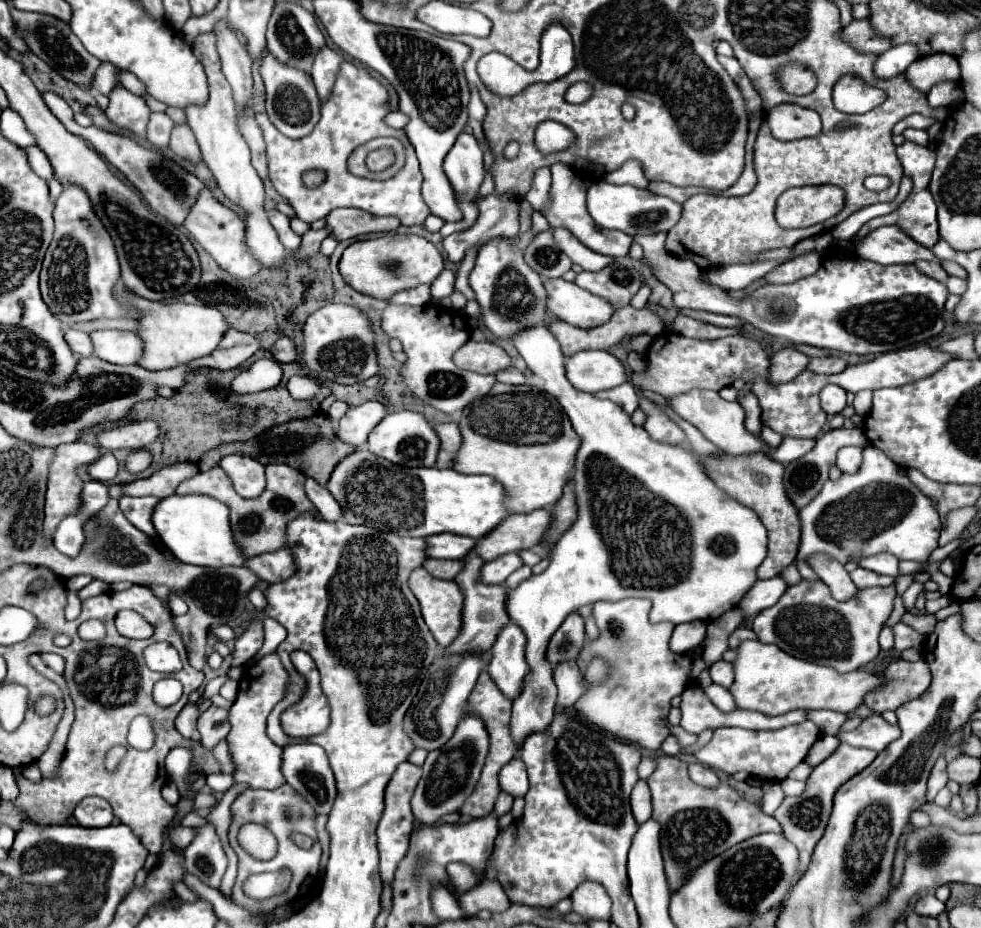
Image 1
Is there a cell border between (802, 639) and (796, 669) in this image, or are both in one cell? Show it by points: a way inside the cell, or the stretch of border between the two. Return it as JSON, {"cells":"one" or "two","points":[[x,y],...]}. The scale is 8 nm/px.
{"cells":"two","points":[[756,639],[767,644],[779,646],[781,650],[795,658],[823,666],[830,666],[842,673],[861,669]]}

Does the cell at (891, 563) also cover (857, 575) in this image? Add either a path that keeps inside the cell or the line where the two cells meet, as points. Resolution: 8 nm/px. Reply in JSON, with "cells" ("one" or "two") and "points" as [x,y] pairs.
{"cells":"two","points":[[860,567],[864,568],[865,570],[872,570],[873,572],[877,572],[877,574],[894,576],[896,579]]}

